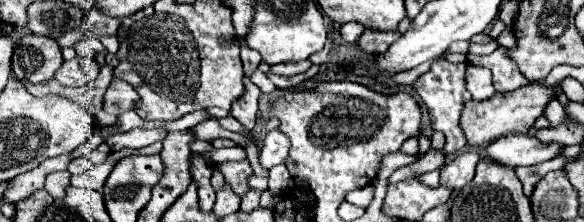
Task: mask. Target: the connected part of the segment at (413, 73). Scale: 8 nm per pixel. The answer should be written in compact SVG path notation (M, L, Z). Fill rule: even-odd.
M426 62L426 64L420 64L420 66L408 70L408 72L396 74L396 76L392 78L392 84L400 84L400 86L410 86L410 84L414 84L414 80L416 80L422 72L426 72L426 70L430 68L430 64L432 64L432 62Z

